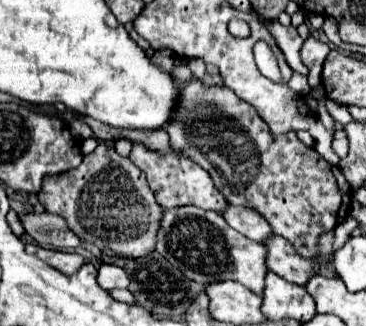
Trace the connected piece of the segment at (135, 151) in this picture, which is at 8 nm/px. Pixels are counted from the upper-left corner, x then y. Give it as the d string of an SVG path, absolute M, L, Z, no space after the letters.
M136 143L132 147L130 161L144 171L144 175L148 179L148 185L154 191L158 203L162 203L162 207L166 207L166 209L176 209L176 207L184 207L184 205L196 205L196 207L200 207L204 211L224 213L226 207L228 207L226 197L216 189L210 175L198 163L190 161L188 157L160 155L156 151L150 151L144 145Z

